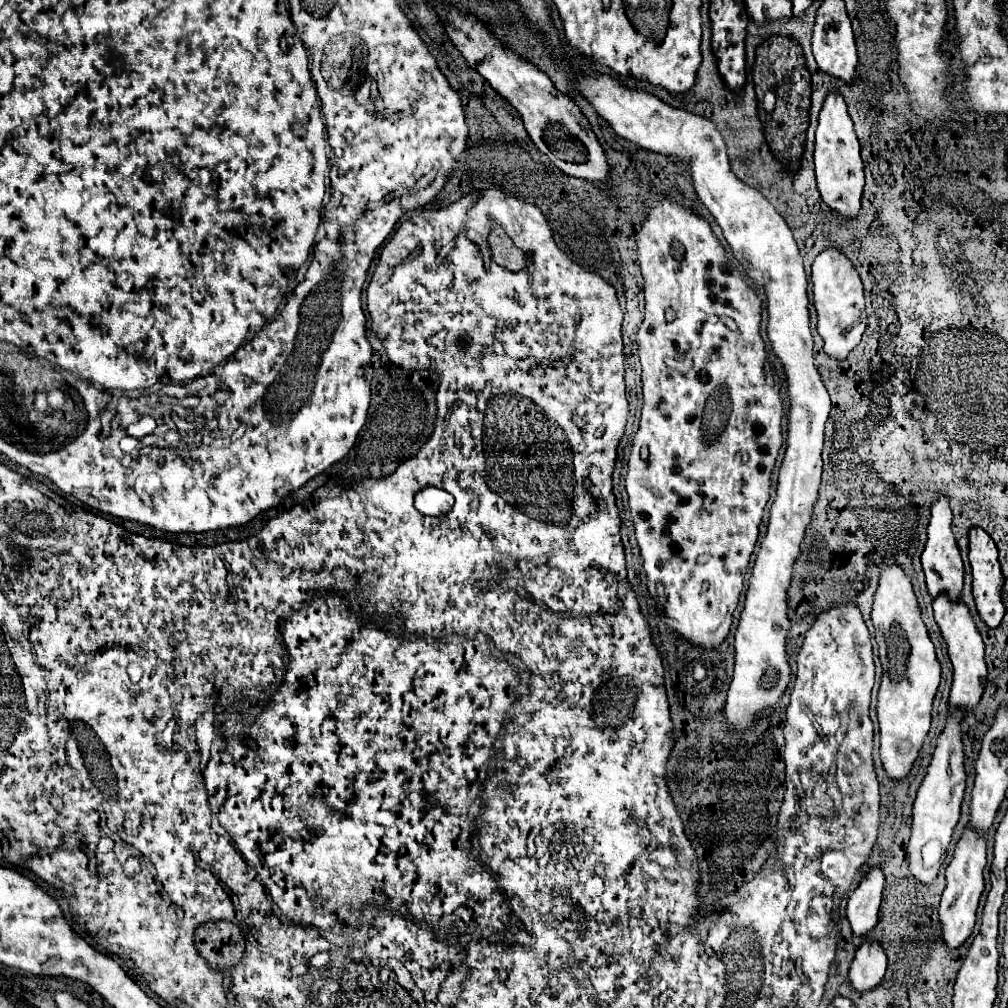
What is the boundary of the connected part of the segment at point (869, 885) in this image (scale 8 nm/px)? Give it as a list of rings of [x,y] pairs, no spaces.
[[[878,865],[870,867],[870,871],[864,875],[856,891],[850,895],[846,907],[846,915],[854,935],[866,935],[874,929],[878,921],[882,889],[884,889],[884,875],[880,867]]]

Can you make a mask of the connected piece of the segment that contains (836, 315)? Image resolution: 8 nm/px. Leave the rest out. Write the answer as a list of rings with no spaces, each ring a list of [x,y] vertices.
[[[824,249],[812,263],[812,287],[814,305],[818,311],[818,333],[824,339],[824,351],[836,359],[846,359],[848,353],[860,343],[866,327],[860,275],[844,253],[838,249]]]

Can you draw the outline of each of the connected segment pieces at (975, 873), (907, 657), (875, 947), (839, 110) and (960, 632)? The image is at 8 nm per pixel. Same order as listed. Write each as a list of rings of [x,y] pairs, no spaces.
[[[966,825],[958,843],[954,845],[954,857],[952,857],[950,865],[946,867],[948,885],[942,893],[942,901],[940,901],[940,909],[938,909],[944,941],[950,951],[960,947],[974,929],[976,907],[978,907],[980,895],[984,891],[984,877],[982,877],[984,865],[986,865],[986,835],[978,833],[972,825]]]
[[[886,565],[880,571],[878,589],[872,603],[872,623],[884,669],[878,691],[878,723],[880,723],[880,757],[886,773],[892,779],[902,779],[910,773],[922,741],[930,729],[932,699],[940,685],[940,663],[934,643],[928,637],[920,617],[920,607],[906,571],[898,565]]]
[[[864,941],[850,965],[850,983],[858,991],[874,989],[886,971],[886,953],[878,941]]]
[[[836,91],[828,93],[822,105],[822,111],[820,111],[820,121],[816,129],[814,165],[816,165],[818,189],[820,189],[824,203],[846,219],[854,217],[856,211],[860,211],[860,199],[862,199],[862,189],[864,189],[864,165],[860,159],[860,143],[854,133],[846,103],[842,95]]]
[[[940,593],[934,599],[934,619],[940,625],[940,631],[948,645],[948,655],[950,655],[950,661],[954,667],[954,683],[952,683],[952,691],[950,691],[950,703],[954,707],[964,707],[966,711],[970,711],[978,705],[984,685],[986,685],[986,663],[984,663],[982,637],[980,637],[976,623],[962,599],[952,601],[946,593]]]

